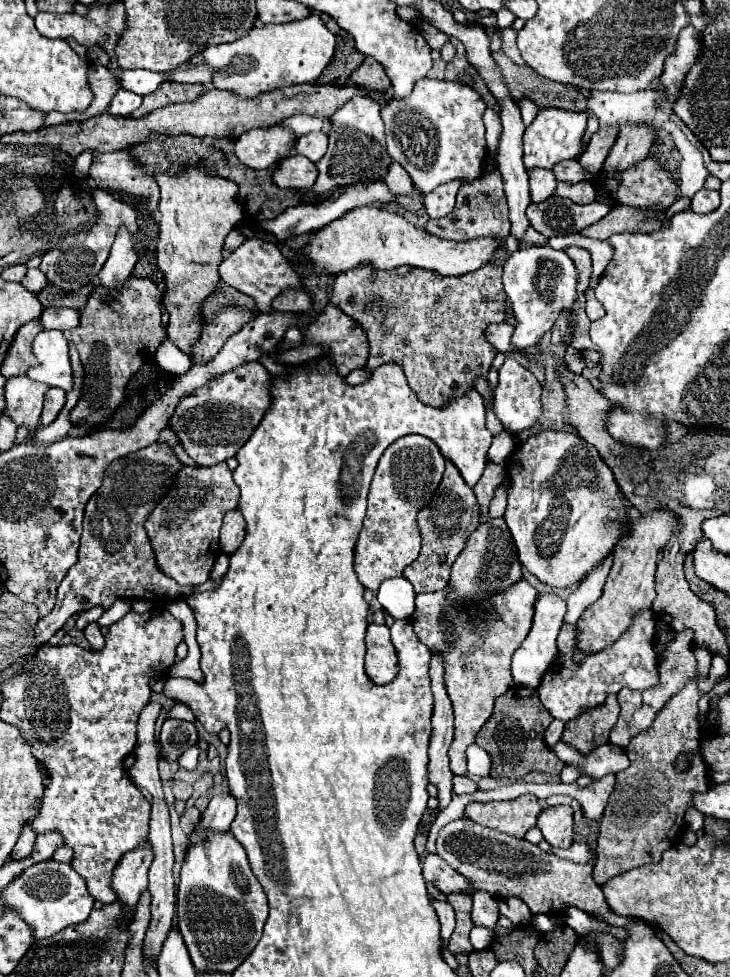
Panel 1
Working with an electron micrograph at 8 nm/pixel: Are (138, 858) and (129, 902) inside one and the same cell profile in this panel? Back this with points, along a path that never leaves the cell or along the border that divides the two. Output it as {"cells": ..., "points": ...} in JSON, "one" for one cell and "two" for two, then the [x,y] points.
{"cells":"one","points":[[125,887]]}

